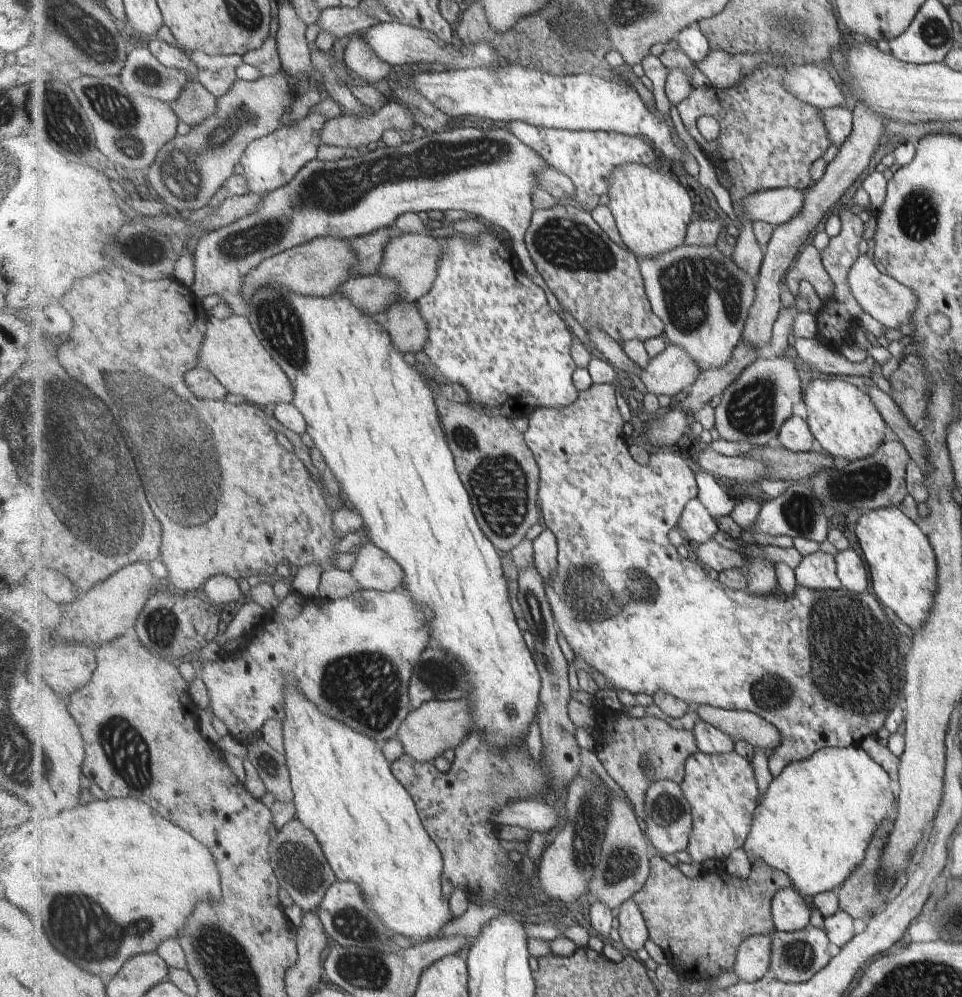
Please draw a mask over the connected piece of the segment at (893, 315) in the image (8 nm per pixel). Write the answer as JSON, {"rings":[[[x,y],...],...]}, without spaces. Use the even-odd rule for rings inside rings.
{"rings":[[[863,253],[850,274],[850,285],[855,298],[863,309],[886,328],[899,328],[901,324],[911,322],[913,311],[916,309],[916,295],[908,286],[897,282],[889,275],[877,270],[874,260]]]}

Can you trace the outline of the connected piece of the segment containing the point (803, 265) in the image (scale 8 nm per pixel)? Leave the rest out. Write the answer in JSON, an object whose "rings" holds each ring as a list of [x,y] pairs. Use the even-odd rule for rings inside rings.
{"rings":[[[813,244],[807,245],[798,254],[790,269],[787,284],[795,298],[803,280],[807,280],[813,286],[821,300],[827,300],[833,294],[834,284],[824,267],[822,254]]]}

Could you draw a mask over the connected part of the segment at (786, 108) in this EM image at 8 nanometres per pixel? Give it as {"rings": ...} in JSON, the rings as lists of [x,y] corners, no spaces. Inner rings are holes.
{"rings":[[[763,63],[754,71],[747,73],[736,85],[726,89],[714,87],[712,84],[708,86],[708,89],[699,87],[694,89],[687,100],[677,106],[678,114],[690,136],[701,146],[709,161],[715,162],[714,166],[717,166],[730,177],[732,183],[728,192],[731,196],[733,209],[742,226],[733,252],[734,261],[742,269],[745,269],[756,282],[765,254],[761,252],[762,244],[754,233],[754,222],[742,215],[744,212],[742,203],[749,195],[769,189],[787,187],[809,190],[815,182],[813,176],[811,176],[813,162],[817,158],[825,156],[825,152],[833,143],[822,115],[823,110],[801,100],[797,95],[786,89],[784,78],[789,67],[787,64],[768,65]],[[701,117],[713,117],[718,120],[721,132],[716,141],[710,142],[702,135],[698,125],[698,120]]]}

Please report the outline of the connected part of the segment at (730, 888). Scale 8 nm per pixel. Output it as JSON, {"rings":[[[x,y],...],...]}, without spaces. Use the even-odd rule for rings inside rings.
{"rings":[[[652,856],[650,877],[633,900],[640,906],[650,932],[650,940],[664,952],[671,967],[685,979],[706,981],[716,979],[726,971],[733,971],[737,962],[740,946],[753,935],[777,930],[772,913],[772,900],[785,886],[793,886],[791,877],[782,870],[773,869],[765,861],[752,864],[751,874],[742,879],[729,874],[725,865],[713,872],[702,871],[698,877],[689,878],[674,864],[669,864],[661,856]]]}

